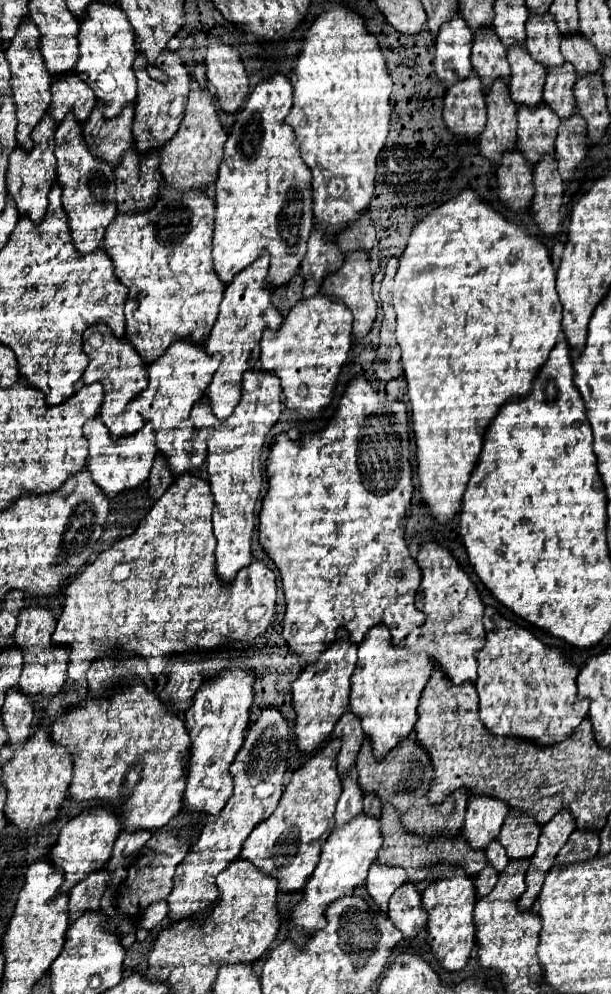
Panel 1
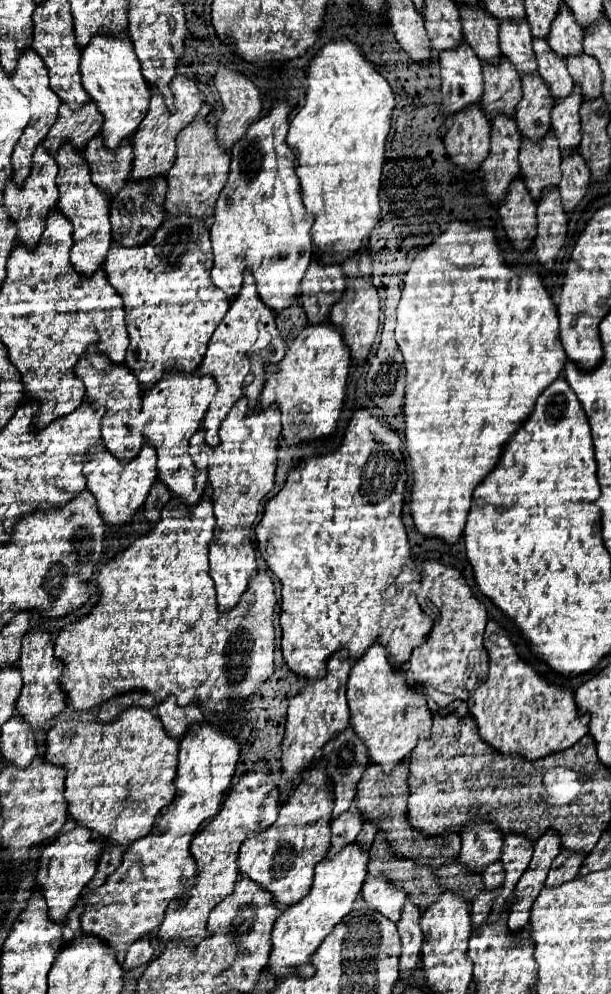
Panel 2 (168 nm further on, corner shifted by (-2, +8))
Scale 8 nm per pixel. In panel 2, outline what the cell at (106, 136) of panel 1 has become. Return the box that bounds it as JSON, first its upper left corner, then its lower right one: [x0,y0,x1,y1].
[83,135,133,197]

